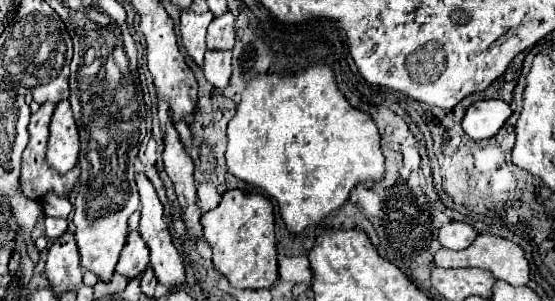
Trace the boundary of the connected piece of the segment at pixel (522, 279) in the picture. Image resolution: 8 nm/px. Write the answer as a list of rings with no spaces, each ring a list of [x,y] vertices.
[[[481,233],[475,243],[463,251],[451,251],[451,249],[439,249],[435,253],[435,265],[437,267],[481,267],[481,269],[489,269],[497,279],[503,279],[511,285],[527,285],[529,277],[531,277],[531,269],[529,269],[529,261],[525,257],[525,251],[503,237],[495,237],[489,233]]]

